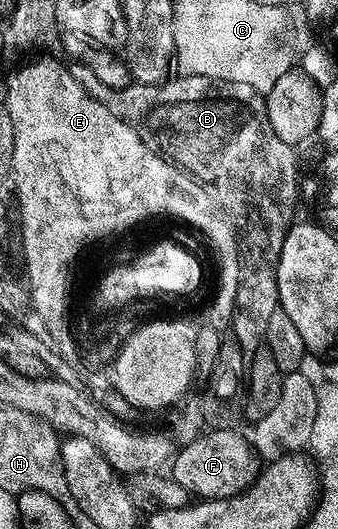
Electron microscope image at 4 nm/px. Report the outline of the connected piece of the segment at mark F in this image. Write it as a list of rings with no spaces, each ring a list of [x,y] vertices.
[[[211,429],[206,433],[188,441],[190,443],[183,450],[181,447],[175,453],[168,466],[169,477],[174,478],[176,484],[180,484],[192,496],[202,500],[235,498],[258,479],[260,459],[254,452],[251,439],[238,434],[237,429]]]

